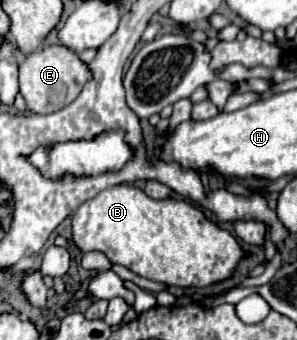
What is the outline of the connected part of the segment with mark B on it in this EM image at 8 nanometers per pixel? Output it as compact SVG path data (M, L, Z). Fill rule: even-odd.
M129 184L105 188L95 198L83 202L73 212L73 240L83 252L101 250L111 262L123 264L153 282L179 288L207 288L223 282L233 276L237 264L249 254L225 228L205 218L203 210L195 204L185 200L153 200L141 188Z

